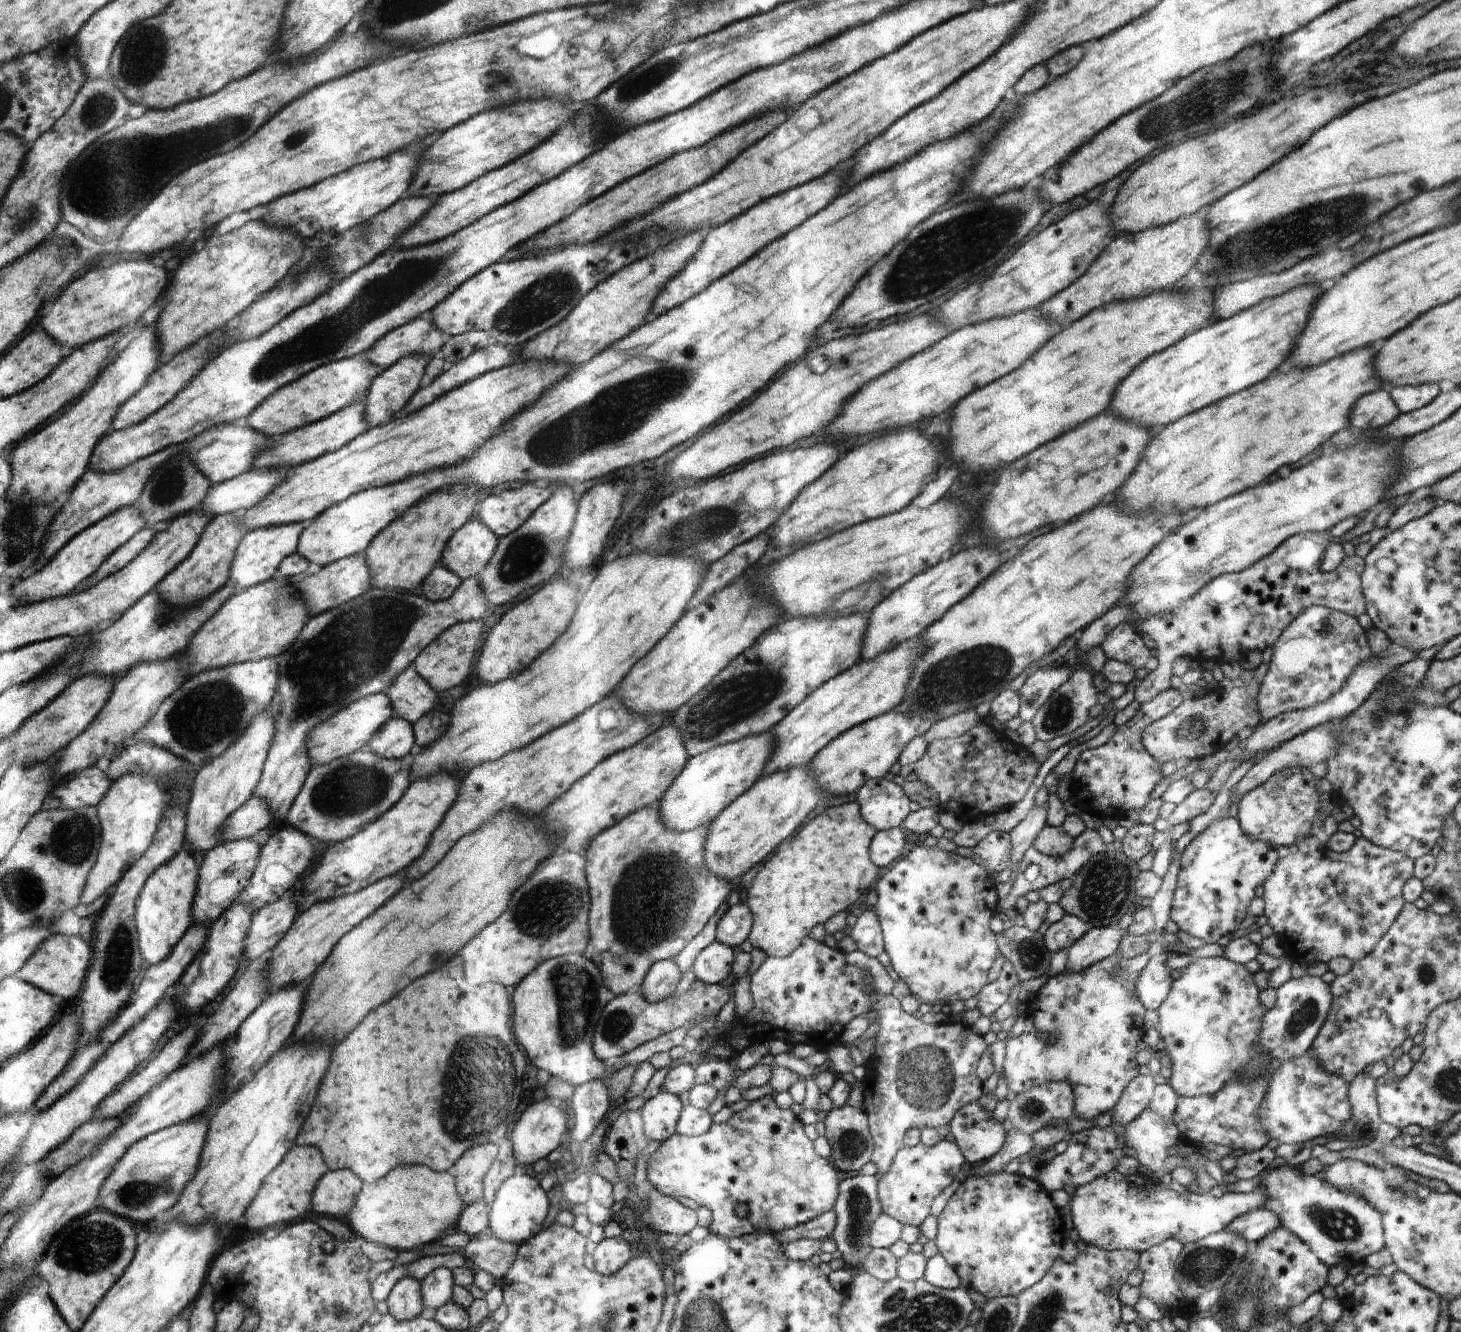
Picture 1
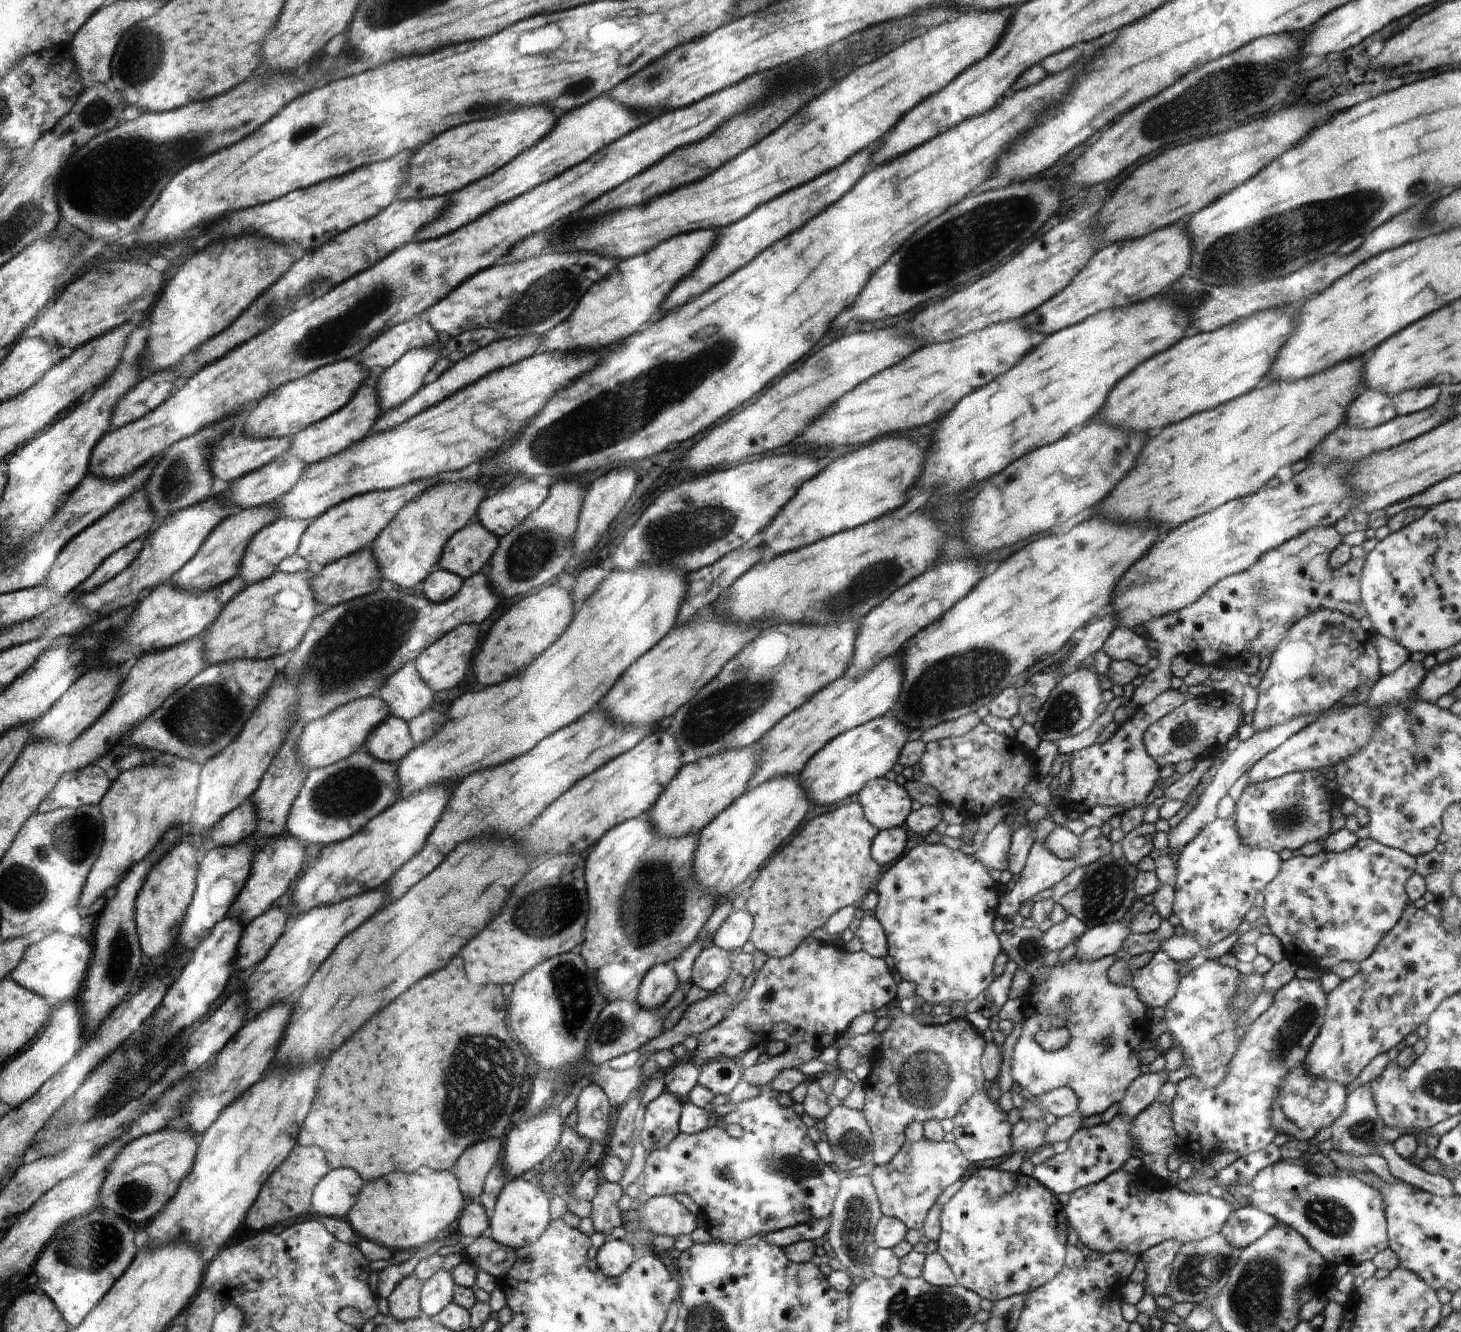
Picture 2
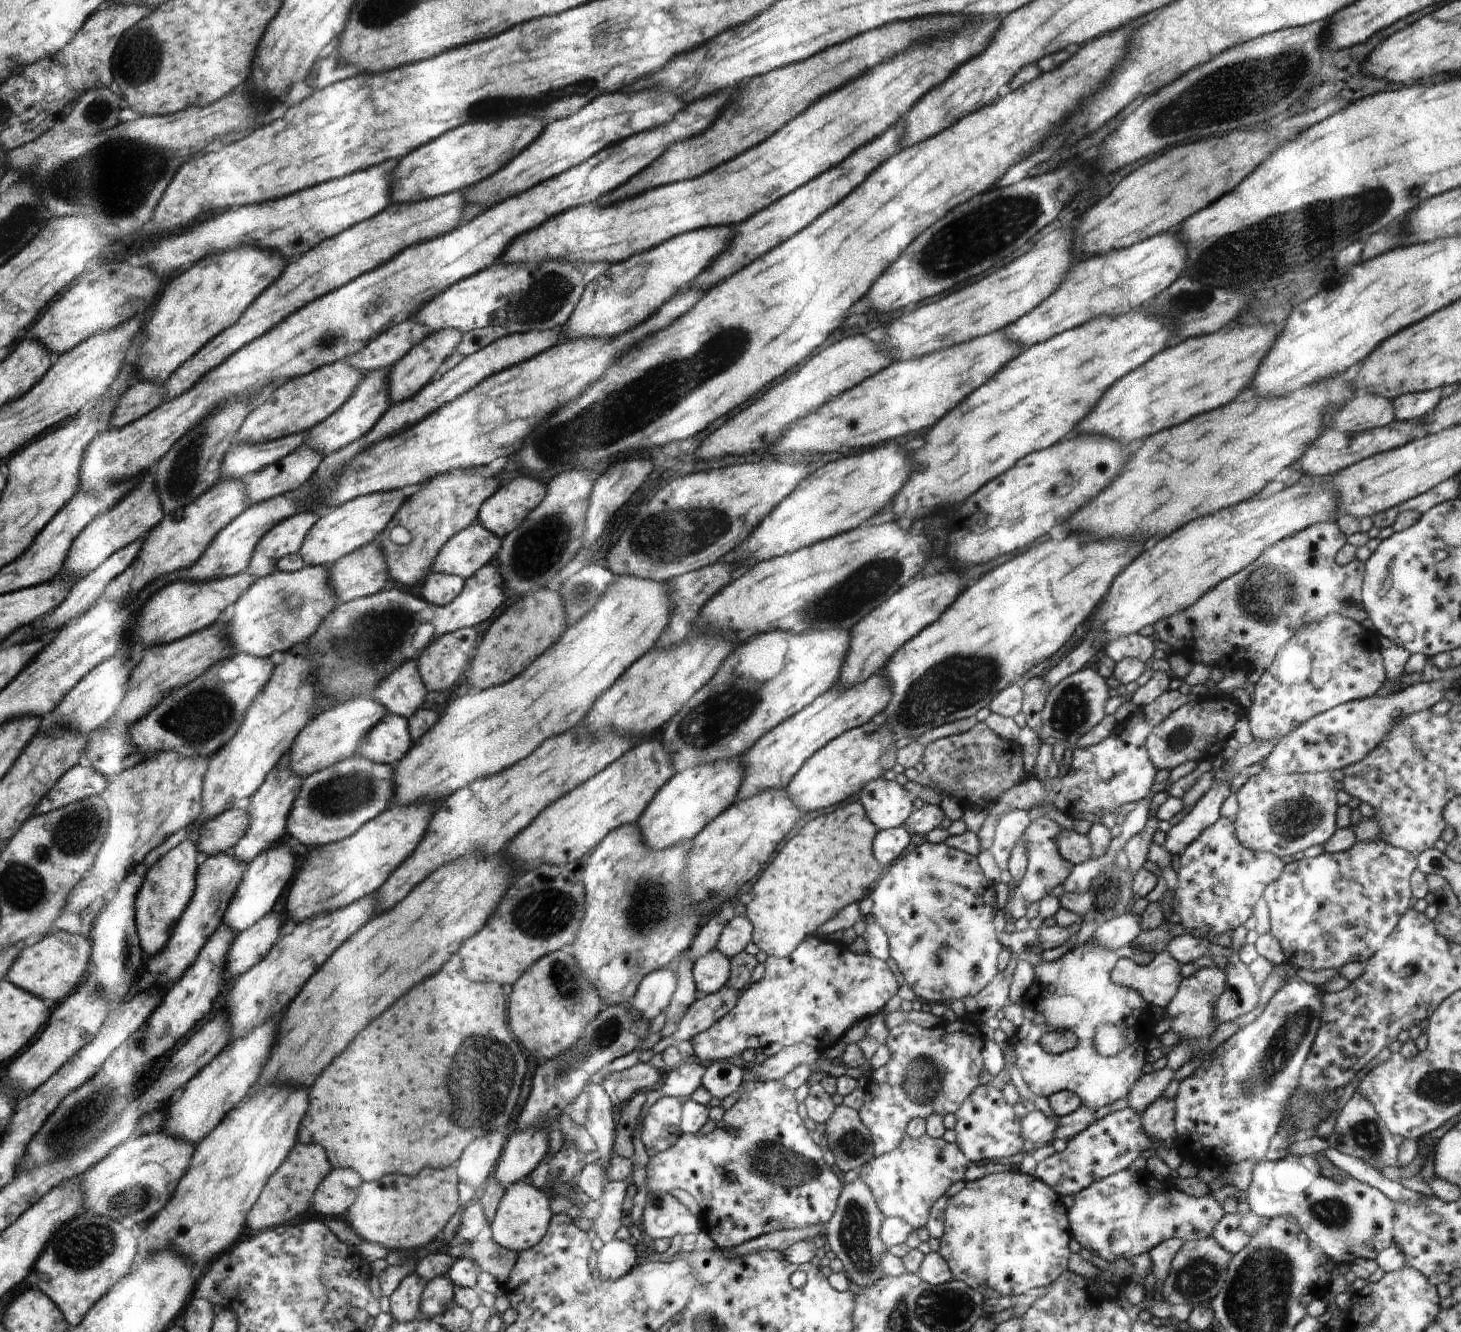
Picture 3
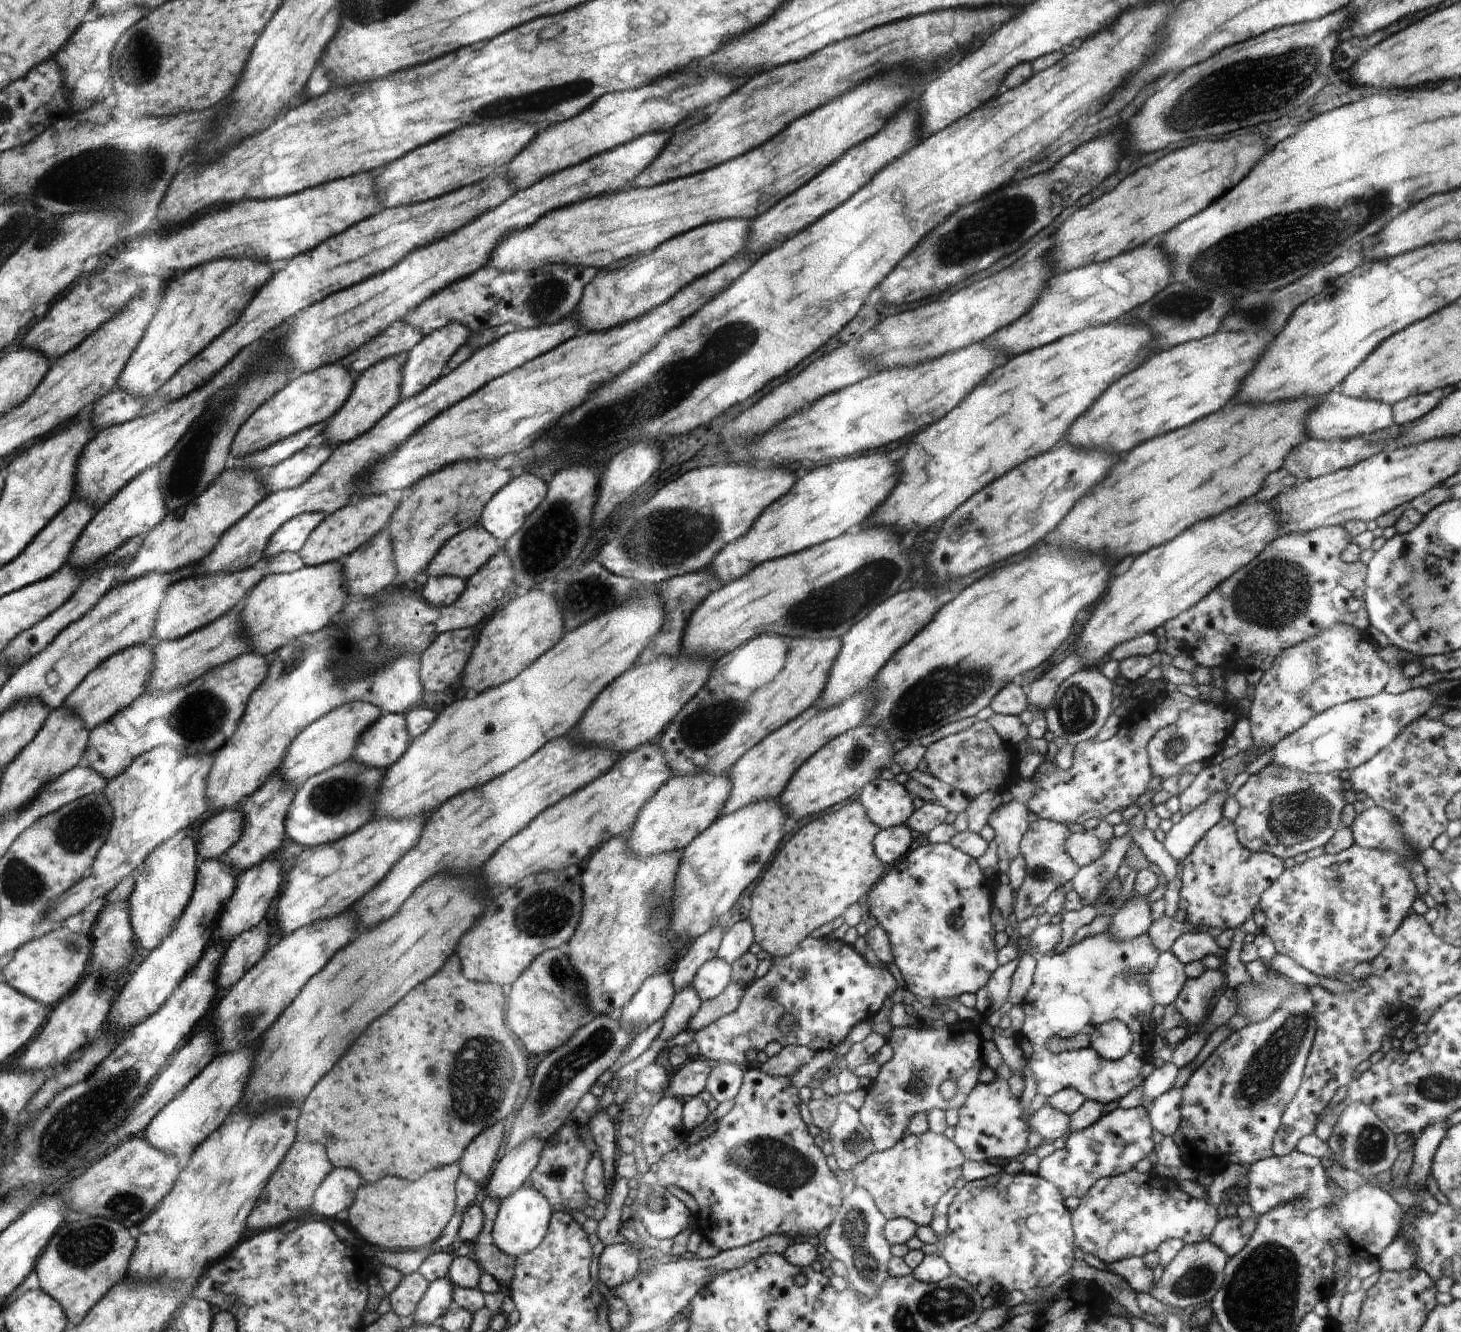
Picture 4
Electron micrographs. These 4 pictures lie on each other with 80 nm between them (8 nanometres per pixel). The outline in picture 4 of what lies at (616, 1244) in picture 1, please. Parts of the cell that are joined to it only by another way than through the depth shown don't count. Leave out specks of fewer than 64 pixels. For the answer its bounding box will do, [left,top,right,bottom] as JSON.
[600,1246,638,1288]

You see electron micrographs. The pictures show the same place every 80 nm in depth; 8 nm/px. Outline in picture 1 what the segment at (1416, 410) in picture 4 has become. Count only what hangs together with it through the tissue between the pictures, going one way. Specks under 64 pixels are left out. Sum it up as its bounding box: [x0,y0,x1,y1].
[1386,383,1441,413]

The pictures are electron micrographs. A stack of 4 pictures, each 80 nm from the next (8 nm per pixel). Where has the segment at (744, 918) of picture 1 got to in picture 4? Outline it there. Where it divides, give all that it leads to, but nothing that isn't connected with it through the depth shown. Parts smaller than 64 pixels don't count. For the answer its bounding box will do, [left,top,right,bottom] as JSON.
[717,920,754,965]

